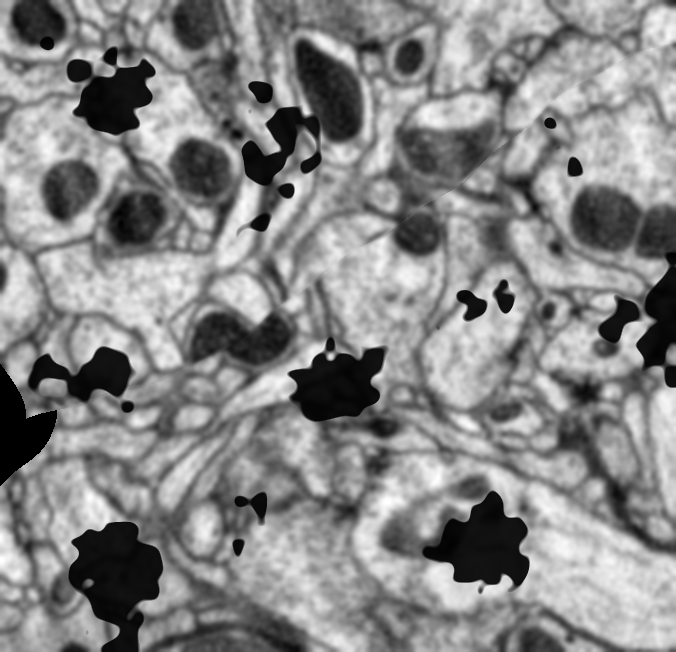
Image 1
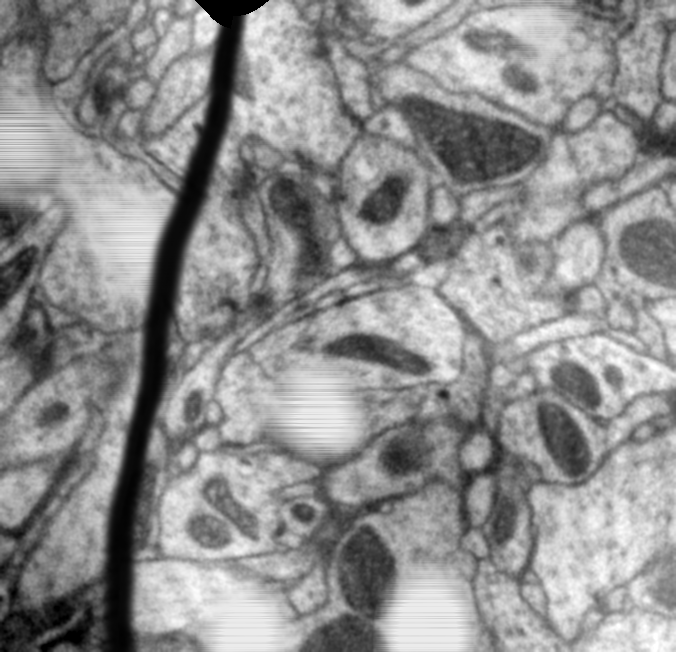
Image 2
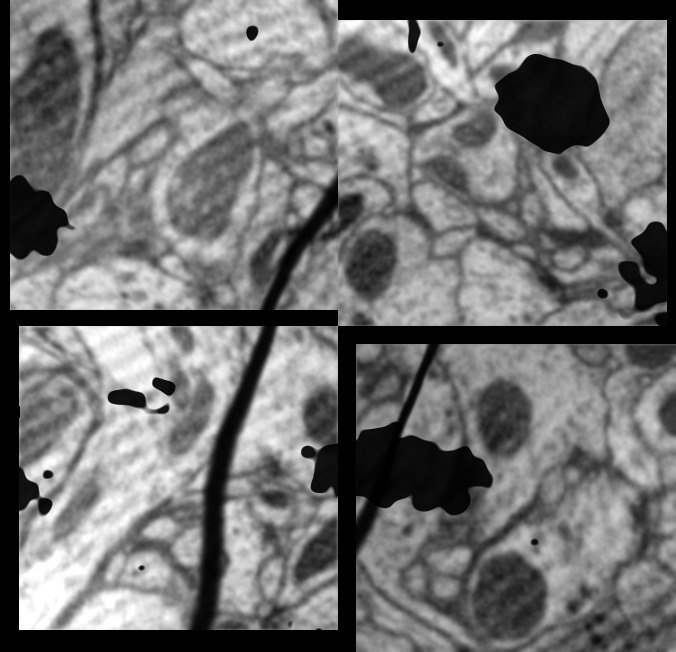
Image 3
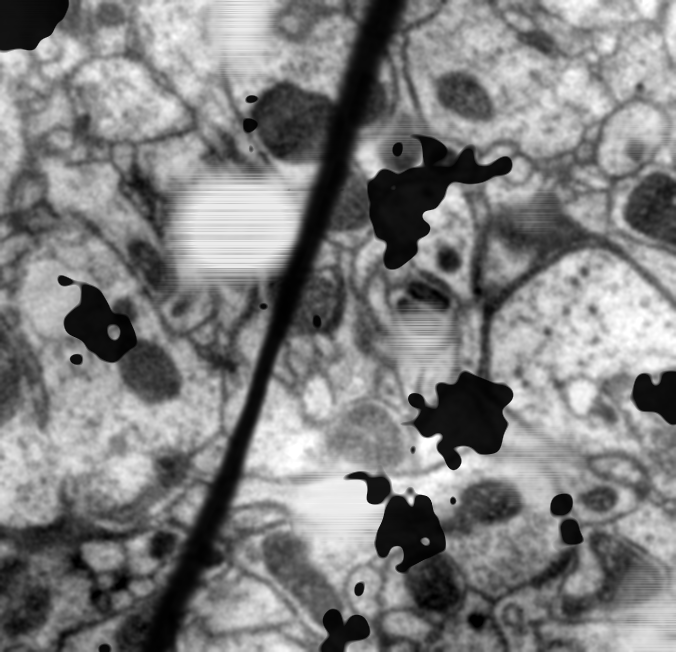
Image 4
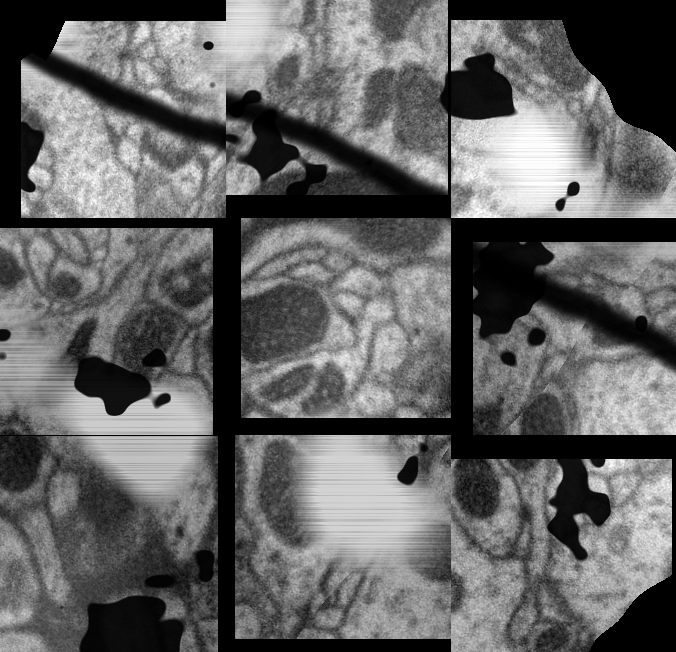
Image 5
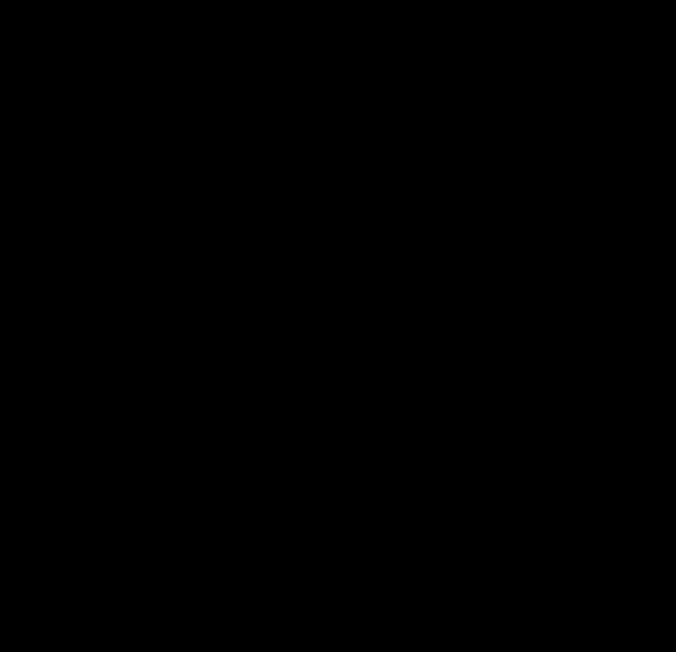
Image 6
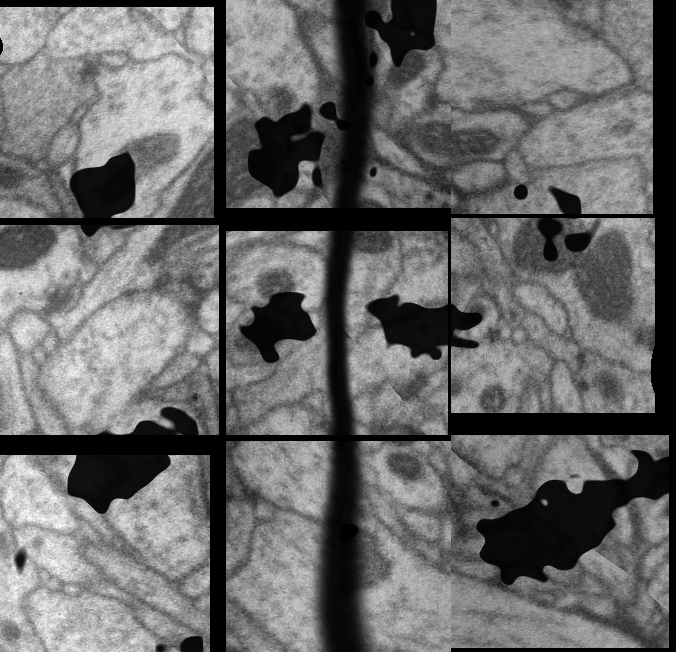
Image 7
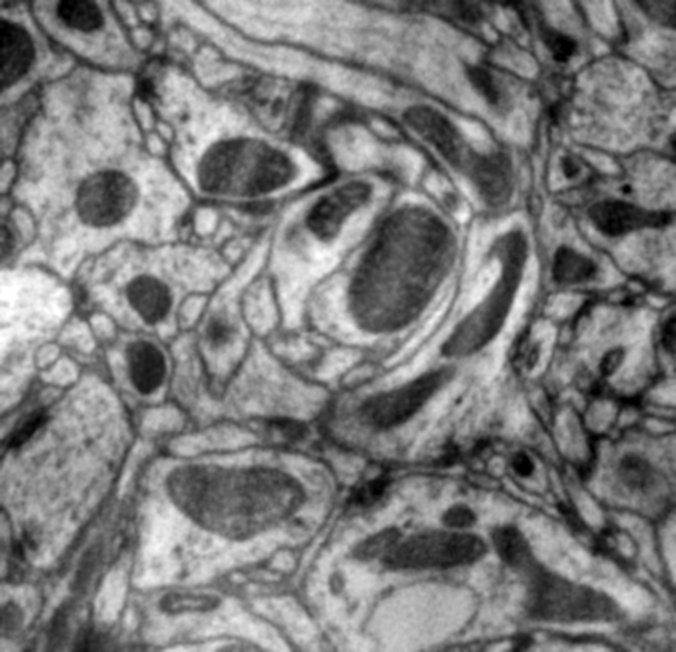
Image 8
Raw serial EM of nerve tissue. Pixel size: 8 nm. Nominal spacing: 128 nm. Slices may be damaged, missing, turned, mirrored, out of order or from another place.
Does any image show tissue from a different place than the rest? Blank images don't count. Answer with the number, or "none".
none

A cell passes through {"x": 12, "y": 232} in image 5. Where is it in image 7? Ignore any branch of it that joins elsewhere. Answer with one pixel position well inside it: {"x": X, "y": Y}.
{"x": 622, "y": 122}

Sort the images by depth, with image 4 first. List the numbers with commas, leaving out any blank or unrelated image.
4, 5, 8, 3, 1, 7, 2

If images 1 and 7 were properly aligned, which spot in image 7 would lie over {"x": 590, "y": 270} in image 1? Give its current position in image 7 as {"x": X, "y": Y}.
{"x": 523, "y": 288}

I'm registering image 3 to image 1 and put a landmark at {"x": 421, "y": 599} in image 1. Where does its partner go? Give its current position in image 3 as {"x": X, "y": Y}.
{"x": 80, "y": 304}

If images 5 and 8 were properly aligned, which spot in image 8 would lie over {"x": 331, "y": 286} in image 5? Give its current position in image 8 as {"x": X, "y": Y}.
{"x": 356, "y": 342}

